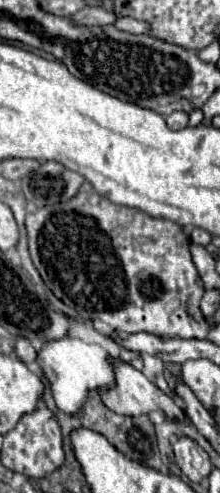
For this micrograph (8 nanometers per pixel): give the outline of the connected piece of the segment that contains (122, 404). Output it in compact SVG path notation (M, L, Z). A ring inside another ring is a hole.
M113 360L113 372L115 386L99 390L103 404L113 412L125 416L139 416L161 410L167 418L183 418L183 410L131 364Z

